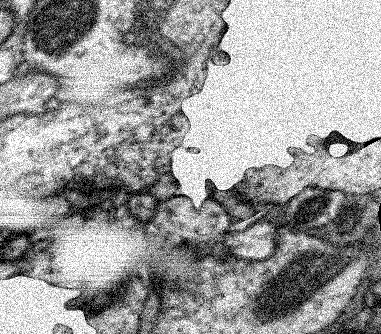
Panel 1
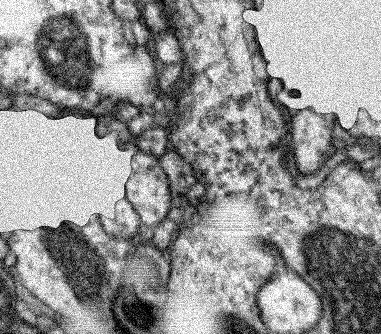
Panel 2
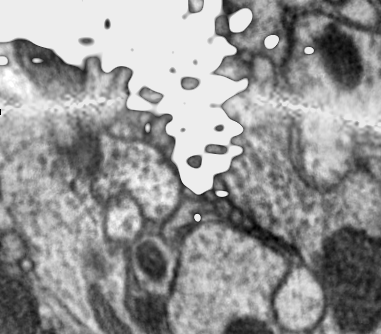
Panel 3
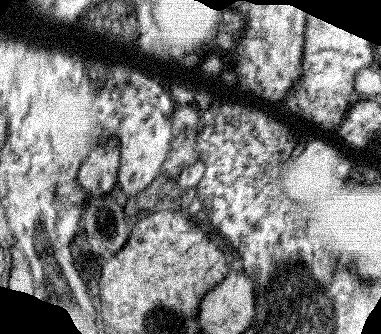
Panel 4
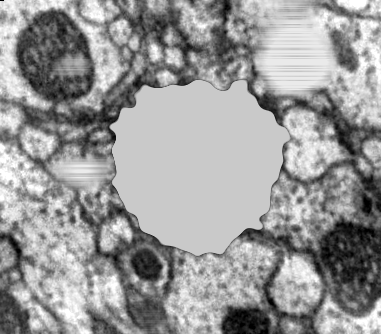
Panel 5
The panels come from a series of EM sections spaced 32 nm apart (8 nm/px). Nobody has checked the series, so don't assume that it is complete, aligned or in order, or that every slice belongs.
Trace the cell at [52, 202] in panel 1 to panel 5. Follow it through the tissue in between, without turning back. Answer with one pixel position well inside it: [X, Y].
[175, 57]

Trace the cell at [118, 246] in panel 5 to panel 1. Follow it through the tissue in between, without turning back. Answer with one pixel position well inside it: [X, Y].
[260, 241]

